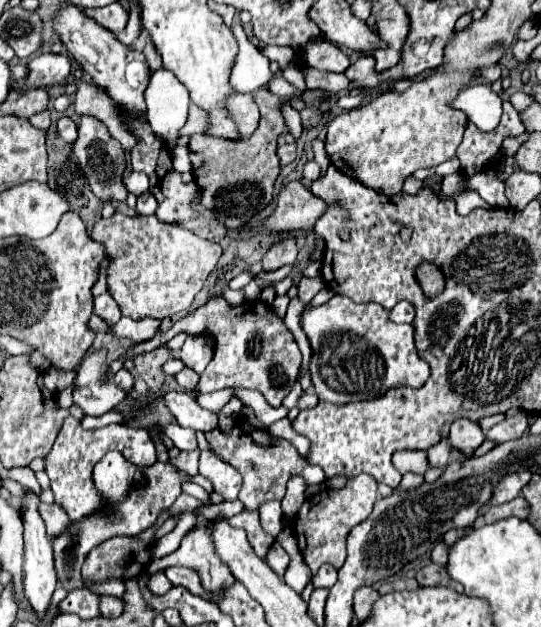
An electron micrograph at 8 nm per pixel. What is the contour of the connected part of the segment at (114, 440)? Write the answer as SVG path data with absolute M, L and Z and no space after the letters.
M73 416L63 422L51 452L45 456L45 472L51 480L51 490L55 494L55 502L67 510L71 520L79 522L95 512L105 512L109 508L107 500L93 486L93 466L109 450L117 450L117 452L125 454L125 458L129 462L133 462L135 466L151 466L157 460L155 446L151 442L147 430L141 430L131 424L129 426L111 424L105 428L97 428L97 430L83 430L81 422L75 420Z

